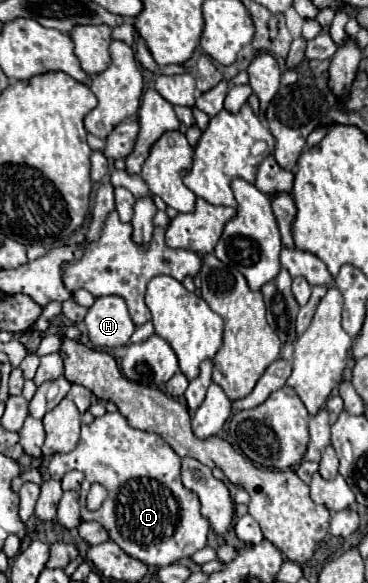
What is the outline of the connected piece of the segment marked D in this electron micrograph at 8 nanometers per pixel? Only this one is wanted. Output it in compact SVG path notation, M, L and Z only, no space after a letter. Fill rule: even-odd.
M116 411L96 417L90 425L82 427L82 439L72 453L58 453L50 459L48 471L52 479L62 479L68 471L82 471L84 485L80 489L82 503L82 521L98 521L108 531L110 539L118 543L130 557L142 561L148 567L164 567L176 563L184 557L190 557L194 551L202 549L208 541L210 523L200 513L200 499L196 493L188 491L180 481L180 463L182 459L174 453L174 449L156 433L140 431L128 425L128 421ZM92 483L102 483L108 489L108 497L98 511L86 509L86 493Z

